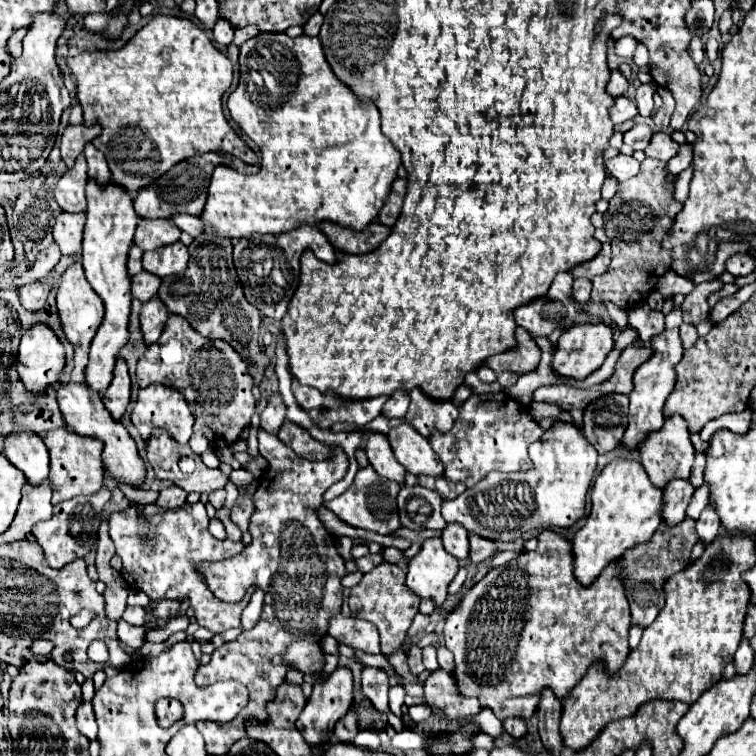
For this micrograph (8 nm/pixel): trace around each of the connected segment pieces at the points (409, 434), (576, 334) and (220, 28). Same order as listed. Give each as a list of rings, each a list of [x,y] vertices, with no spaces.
[[[402,421],[400,425],[388,431],[390,447],[396,459],[404,465],[404,469],[412,475],[442,475],[444,469],[440,461],[436,461],[436,453],[430,447],[426,437],[420,437],[412,425]]]
[[[580,323],[566,329],[558,339],[558,351],[552,359],[554,371],[564,377],[584,379],[596,371],[610,353],[614,331],[604,323]]]
[[[220,19],[220,21],[216,21],[216,25],[214,25],[212,33],[214,33],[214,39],[216,39],[220,45],[228,45],[228,43],[232,43],[234,27],[232,27],[232,25],[228,25],[228,21]]]

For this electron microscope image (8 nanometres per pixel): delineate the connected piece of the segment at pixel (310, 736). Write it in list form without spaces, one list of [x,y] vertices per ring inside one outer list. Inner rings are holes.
[[[336,667],[334,673],[330,673],[324,681],[316,681],[312,685],[312,695],[306,701],[306,707],[302,709],[296,727],[304,735],[304,739],[310,743],[310,747],[318,747],[326,741],[326,731],[332,731],[336,721],[350,709],[352,705],[352,671],[348,667]]]

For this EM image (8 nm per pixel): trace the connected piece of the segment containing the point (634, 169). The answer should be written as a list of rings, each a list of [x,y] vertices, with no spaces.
[[[618,153],[614,159],[610,159],[606,163],[608,173],[618,181],[626,181],[626,179],[634,177],[638,173],[638,167],[640,167],[640,163],[632,155],[622,155],[622,153]]]

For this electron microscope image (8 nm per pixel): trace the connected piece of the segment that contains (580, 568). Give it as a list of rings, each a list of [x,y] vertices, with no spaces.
[[[622,457],[610,461],[600,471],[594,481],[590,499],[592,511],[572,539],[574,575],[582,585],[590,585],[600,575],[600,571],[612,559],[620,559],[628,547],[648,541],[660,525],[660,509],[664,509],[662,489],[652,485],[638,461]]]

